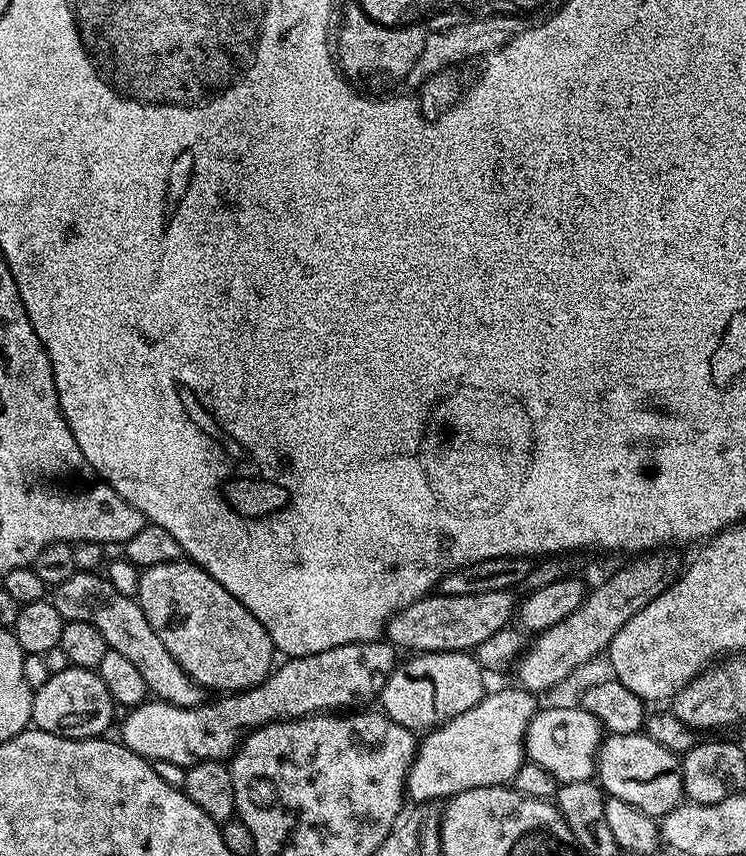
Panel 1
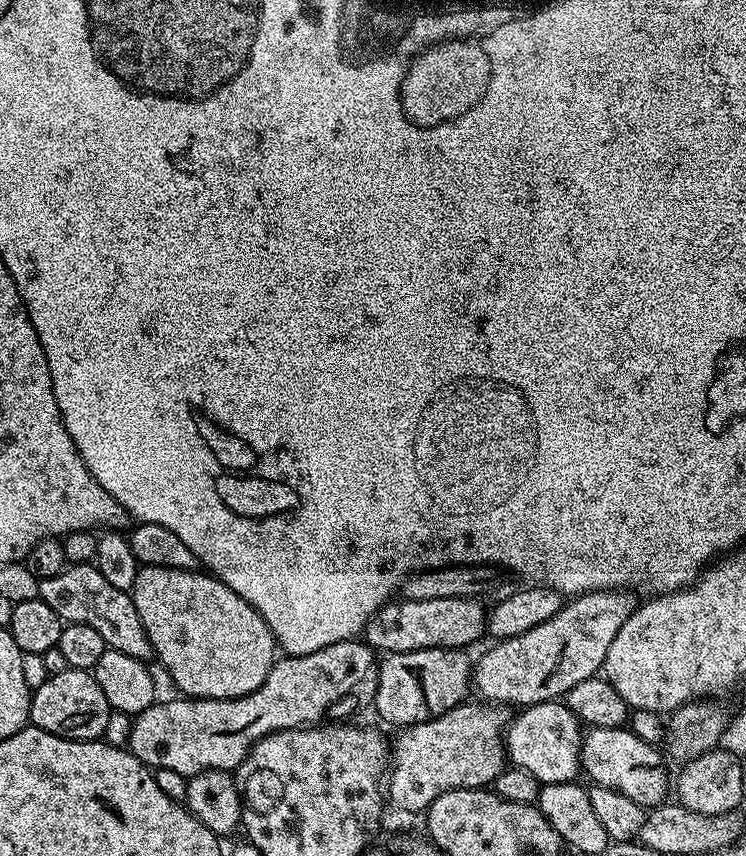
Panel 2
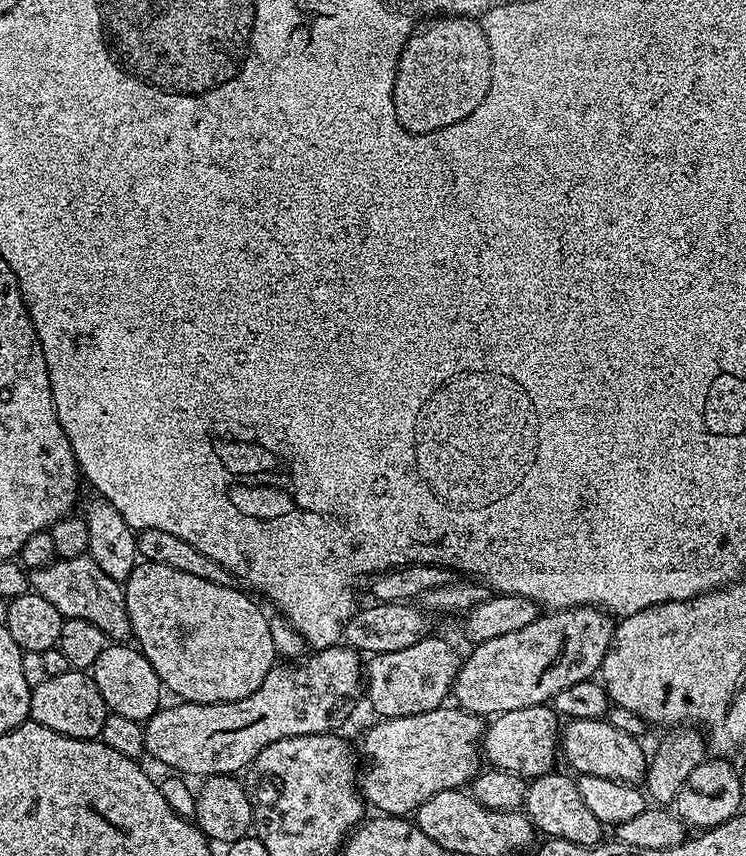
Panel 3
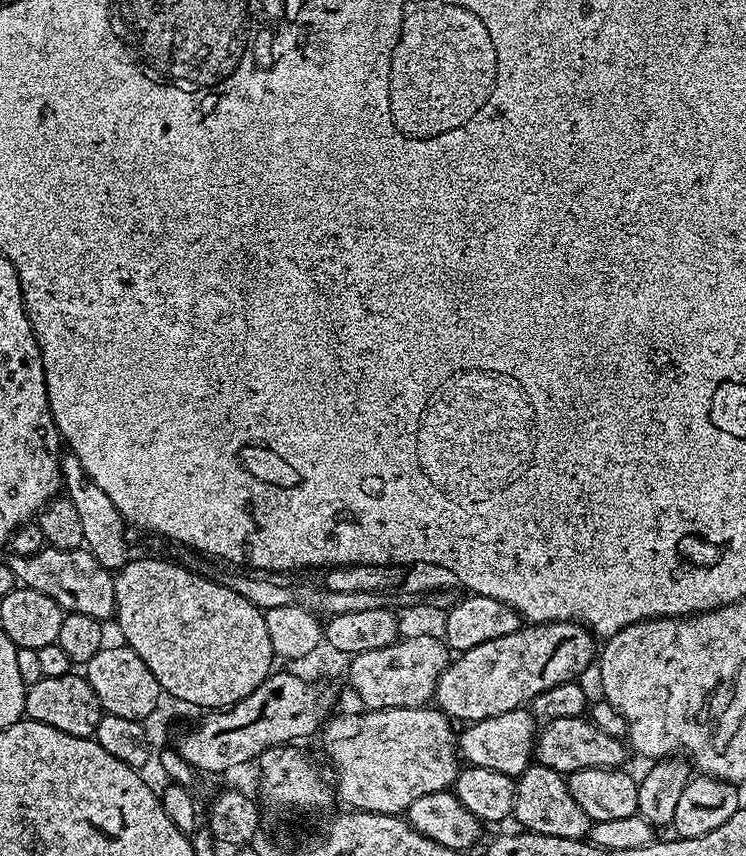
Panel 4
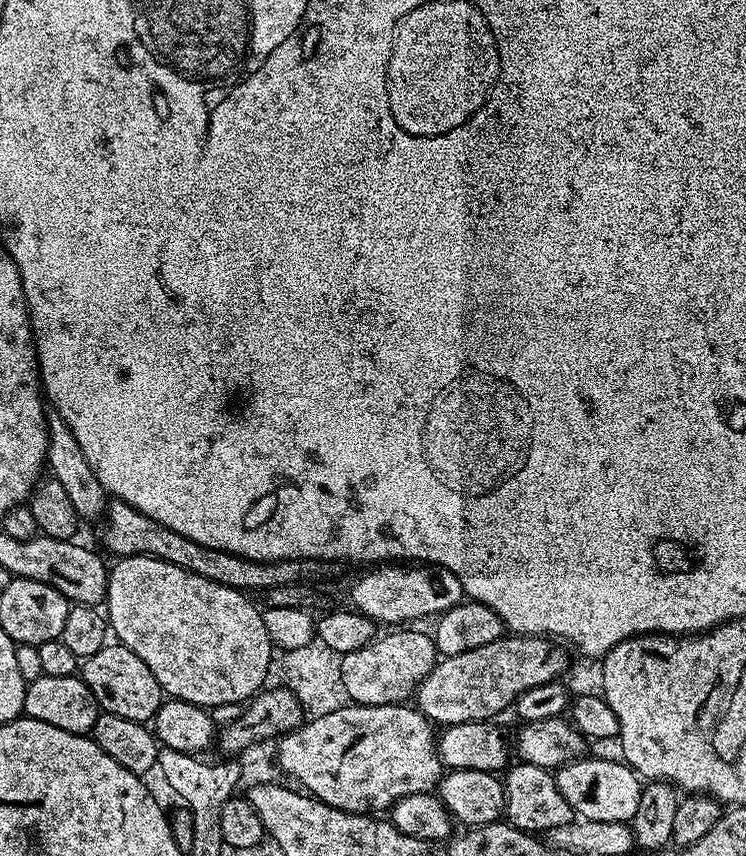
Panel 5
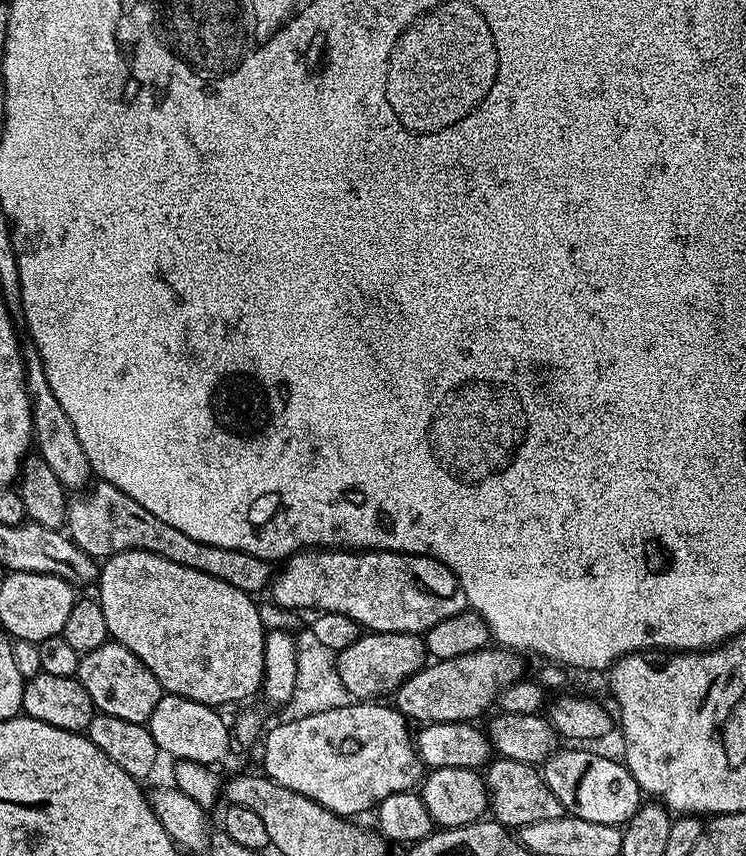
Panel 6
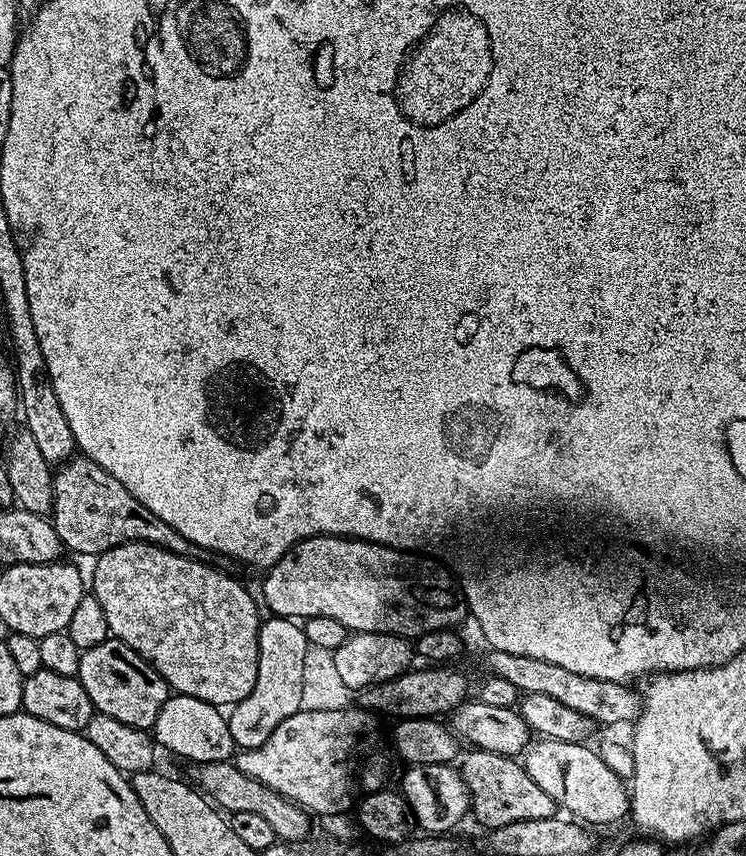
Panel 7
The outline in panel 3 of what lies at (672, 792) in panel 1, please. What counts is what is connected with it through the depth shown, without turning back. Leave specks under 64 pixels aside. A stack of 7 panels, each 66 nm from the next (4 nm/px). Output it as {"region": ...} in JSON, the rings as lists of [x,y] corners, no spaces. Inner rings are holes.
{"region":[[[608,718],[599,720],[568,720],[563,725],[559,747],[562,756],[568,759],[573,773],[580,776],[597,776],[622,780],[626,784],[636,784],[645,779],[650,767],[649,757],[640,749],[641,741],[635,736],[620,732],[618,726]],[[576,771],[576,772],[575,772]]]}

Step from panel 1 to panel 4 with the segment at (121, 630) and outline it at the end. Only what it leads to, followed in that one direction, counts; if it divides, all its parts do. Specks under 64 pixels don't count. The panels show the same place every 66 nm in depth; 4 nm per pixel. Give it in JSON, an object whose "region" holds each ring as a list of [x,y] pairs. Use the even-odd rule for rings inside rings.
{"region":[[[43,547],[33,556],[12,554],[7,557],[10,570],[14,570],[17,581],[25,588],[38,590],[46,598],[54,598],[65,613],[90,614],[90,618],[108,622],[116,614],[116,581],[109,569],[102,567],[87,550],[58,550]]]}

